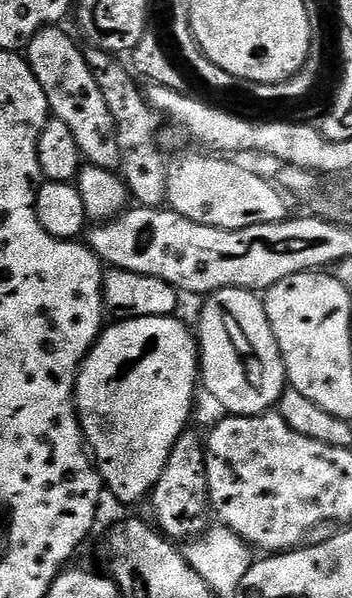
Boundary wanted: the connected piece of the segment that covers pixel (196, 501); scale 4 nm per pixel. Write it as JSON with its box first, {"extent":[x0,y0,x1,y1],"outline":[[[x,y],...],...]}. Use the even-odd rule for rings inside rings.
{"extent":[149,430,209,538],"outline":[[[190,430],[180,432],[167,454],[167,461],[157,482],[149,493],[151,512],[156,520],[154,523],[162,535],[168,538],[176,538],[175,536],[187,538],[200,531],[199,519],[202,518],[203,511],[206,513],[209,508],[206,475],[205,444],[201,436]]]}

